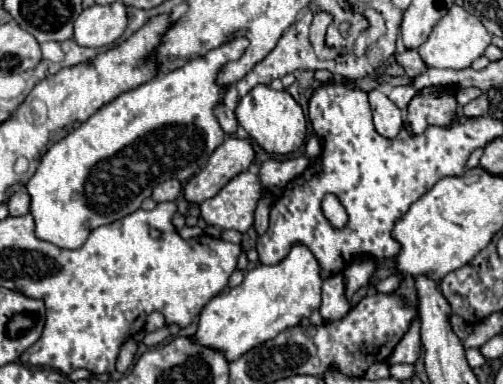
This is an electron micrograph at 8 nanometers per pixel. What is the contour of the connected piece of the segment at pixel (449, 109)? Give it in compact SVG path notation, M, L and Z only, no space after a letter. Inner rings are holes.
M430 87L422 89L406 109L406 127L412 133L422 133L428 125L446 127L456 117L456 99L452 93Z

